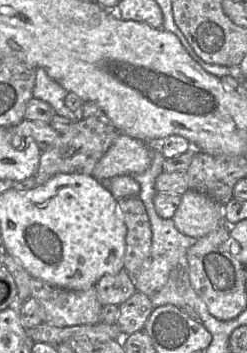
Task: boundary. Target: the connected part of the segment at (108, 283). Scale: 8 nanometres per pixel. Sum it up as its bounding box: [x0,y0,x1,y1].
[95,269,136,306]

